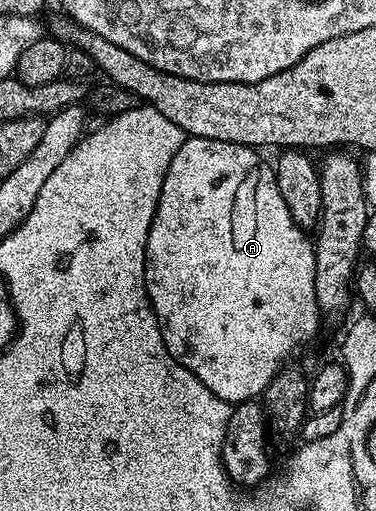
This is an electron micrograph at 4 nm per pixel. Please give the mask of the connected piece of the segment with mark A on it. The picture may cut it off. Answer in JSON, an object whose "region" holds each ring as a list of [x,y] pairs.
{"region":[[[191,136],[176,150],[176,158],[172,158],[172,166],[168,166],[168,174],[164,178],[164,186],[160,190],[160,202],[156,206],[156,214],[152,218],[152,226],[146,243],[146,289],[150,304],[160,324],[160,334],[164,338],[164,346],[168,354],[184,365],[216,398],[230,405],[242,404],[246,400],[261,397],[265,393],[268,382],[287,363],[294,348],[301,344],[310,344],[318,327],[324,323],[324,317],[318,308],[316,298],[316,258],[314,257],[314,241],[301,228],[292,222],[292,214],[288,214],[288,206],[284,206],[284,198],[280,198],[280,186],[276,186],[274,169],[269,163],[261,160],[259,153],[253,148],[232,142],[220,142],[212,138]]]}

